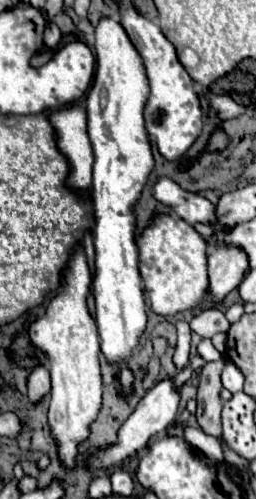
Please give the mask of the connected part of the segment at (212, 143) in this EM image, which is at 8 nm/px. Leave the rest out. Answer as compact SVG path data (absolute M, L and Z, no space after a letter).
M217 127L217 129L211 133L211 137L209 137L209 141L207 141L205 151L223 151L227 145L229 145L229 137L225 135L225 131L223 131L223 129L219 129L219 127Z

